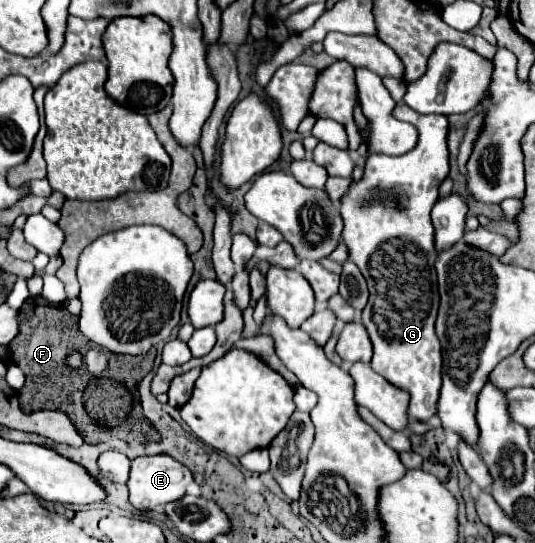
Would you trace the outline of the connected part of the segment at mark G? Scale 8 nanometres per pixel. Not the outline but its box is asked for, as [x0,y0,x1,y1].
[340,102,448,422]

